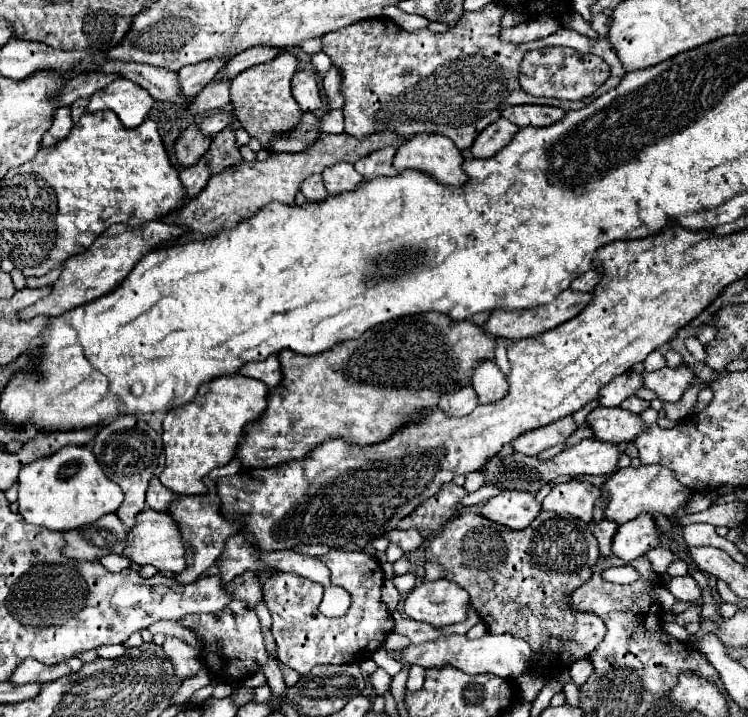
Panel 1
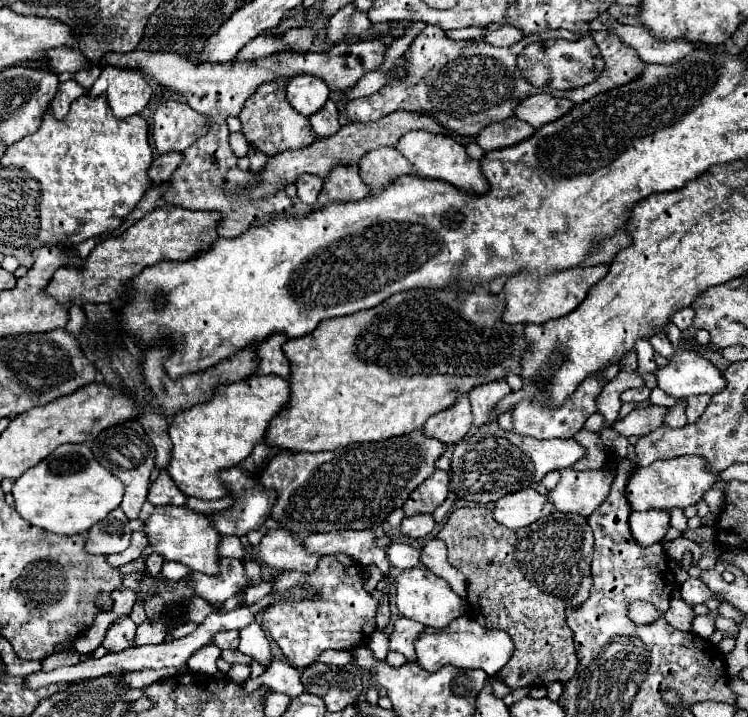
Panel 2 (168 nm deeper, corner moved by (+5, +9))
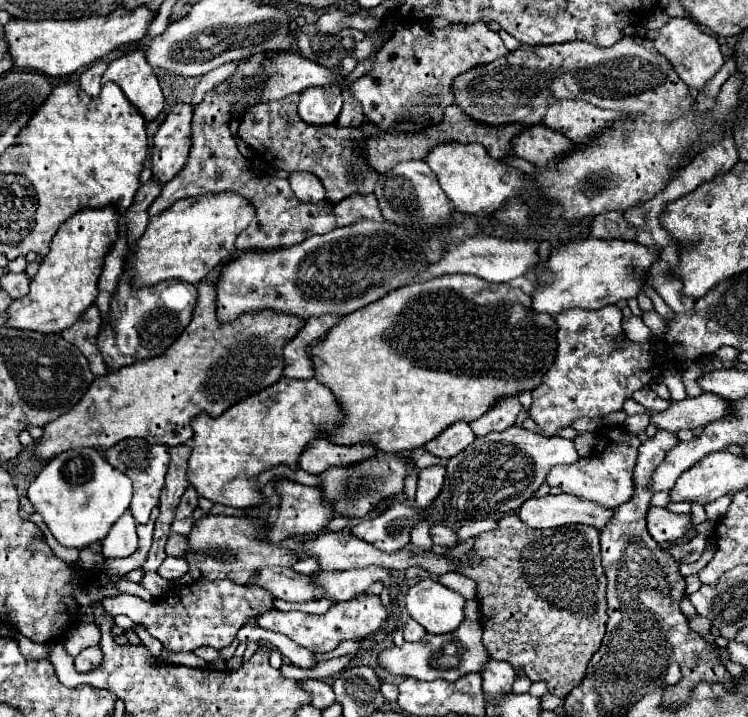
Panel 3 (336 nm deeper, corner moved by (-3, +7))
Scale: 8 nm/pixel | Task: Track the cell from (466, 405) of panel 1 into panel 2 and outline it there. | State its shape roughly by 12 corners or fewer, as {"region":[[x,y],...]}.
{"region":[[471,404],[453,408],[425,422],[425,436],[457,444],[471,430]]}

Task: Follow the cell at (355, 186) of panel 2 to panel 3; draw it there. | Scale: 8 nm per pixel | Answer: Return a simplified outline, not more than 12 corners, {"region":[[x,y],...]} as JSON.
{"region":[[375,194],[343,198],[333,204],[337,226],[361,218],[381,222]]}

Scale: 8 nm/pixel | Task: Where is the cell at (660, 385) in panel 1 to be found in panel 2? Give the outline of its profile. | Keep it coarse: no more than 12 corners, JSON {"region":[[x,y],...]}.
{"region":[[669,322],[677,348],[659,368],[657,384],[675,398],[717,394],[723,372],[697,352],[681,350],[681,330]]}

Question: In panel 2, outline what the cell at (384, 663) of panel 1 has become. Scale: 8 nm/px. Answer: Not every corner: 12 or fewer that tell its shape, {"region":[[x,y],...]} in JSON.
{"region":[[405,616],[393,618],[391,650],[407,656],[415,654],[413,642],[423,632],[419,622]]}

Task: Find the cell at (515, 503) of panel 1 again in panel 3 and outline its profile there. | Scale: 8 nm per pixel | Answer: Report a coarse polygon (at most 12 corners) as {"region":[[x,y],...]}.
{"region":[[569,494],[529,498],[517,516],[529,528],[587,524],[613,510]]}

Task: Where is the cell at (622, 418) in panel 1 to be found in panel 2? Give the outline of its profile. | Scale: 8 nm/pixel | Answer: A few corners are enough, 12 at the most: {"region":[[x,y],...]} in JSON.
{"region":[[669,408],[629,412],[613,428],[623,436],[645,436],[663,426]]}

